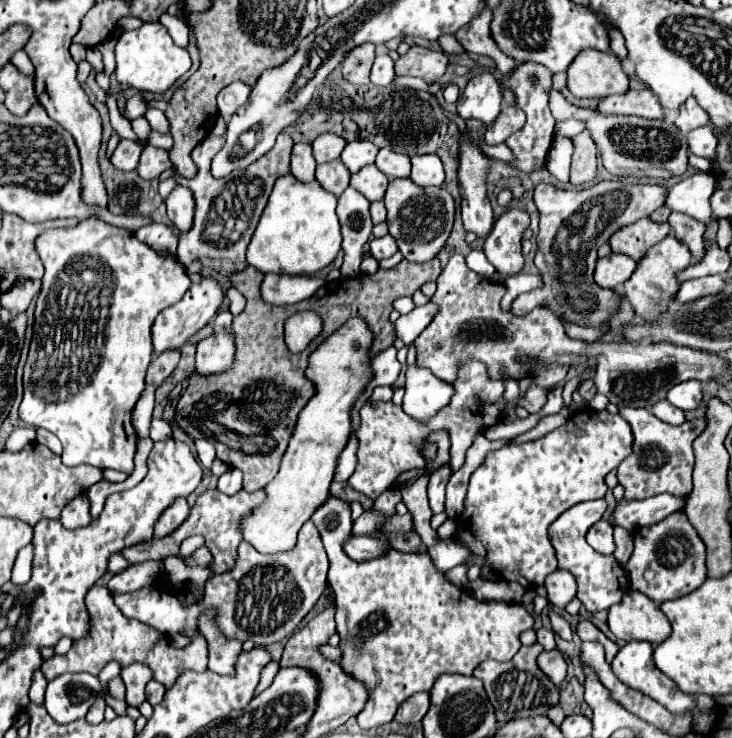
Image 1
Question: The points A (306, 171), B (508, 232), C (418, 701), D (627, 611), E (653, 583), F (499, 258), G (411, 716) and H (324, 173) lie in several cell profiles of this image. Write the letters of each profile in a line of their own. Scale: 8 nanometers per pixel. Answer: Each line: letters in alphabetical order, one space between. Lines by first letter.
A
B F
C G
D
E
H

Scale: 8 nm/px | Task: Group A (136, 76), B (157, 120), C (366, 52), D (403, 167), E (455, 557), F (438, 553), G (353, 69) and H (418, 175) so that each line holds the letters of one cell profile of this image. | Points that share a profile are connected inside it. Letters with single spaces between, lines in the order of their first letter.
A
B
C G
D
E F
H

